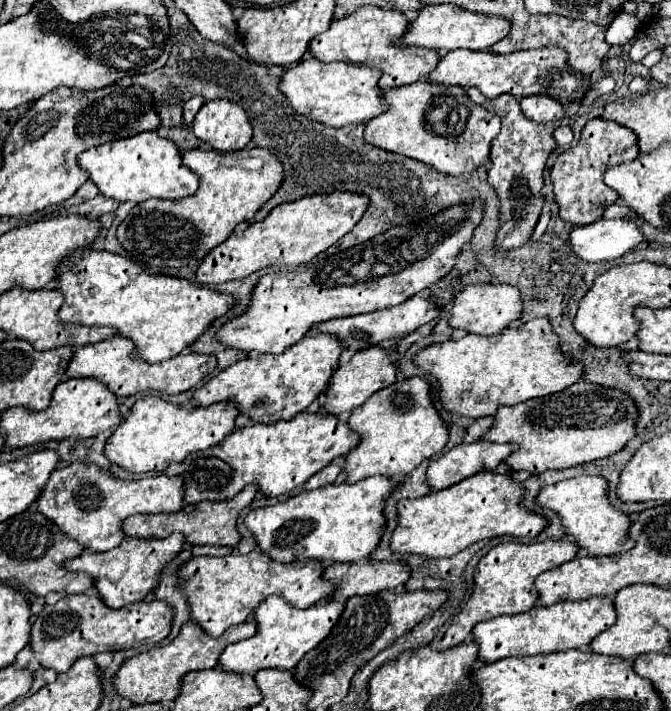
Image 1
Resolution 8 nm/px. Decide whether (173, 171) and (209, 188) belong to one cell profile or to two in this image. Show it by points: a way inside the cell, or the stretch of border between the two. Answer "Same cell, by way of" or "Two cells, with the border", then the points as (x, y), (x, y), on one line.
Two cells, with the border (136, 204), (150, 198), (174, 201), (180, 198), (187, 198), (198, 191), (199, 176), (194, 174), (192, 169), (182, 162), (182, 155)

